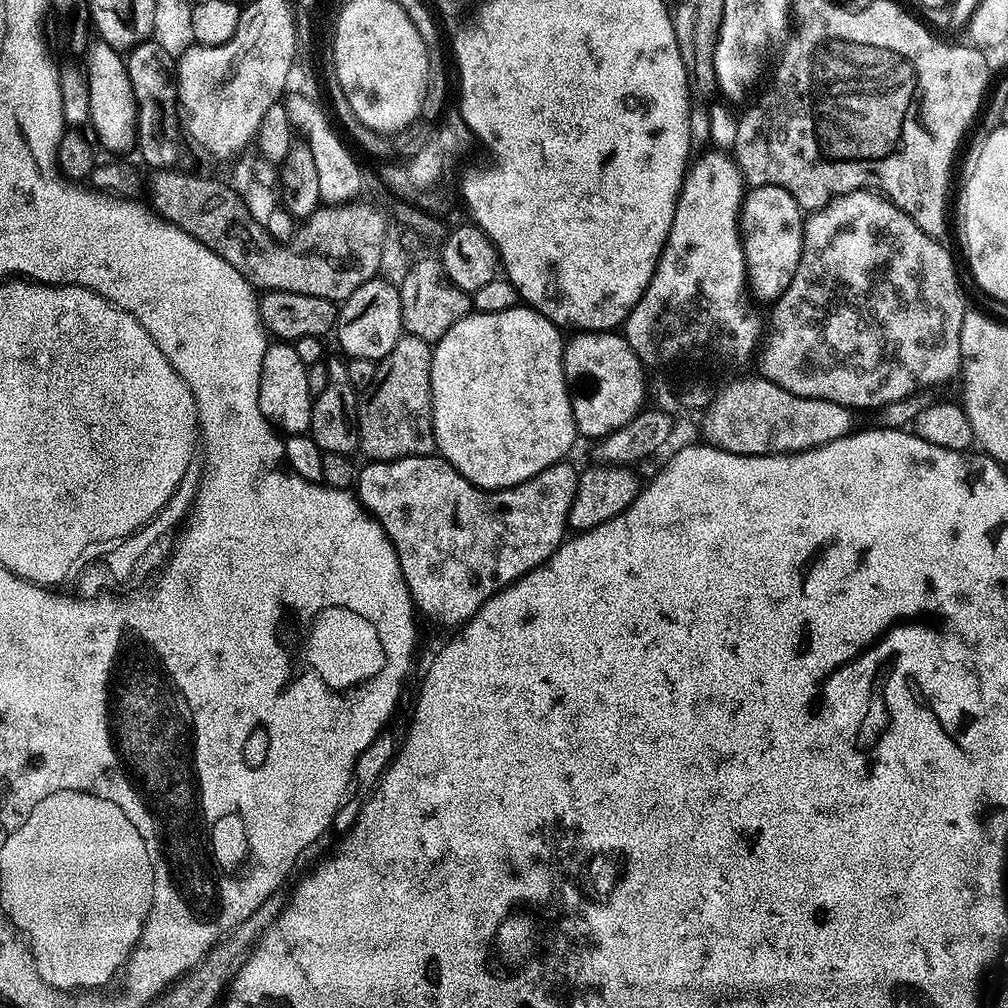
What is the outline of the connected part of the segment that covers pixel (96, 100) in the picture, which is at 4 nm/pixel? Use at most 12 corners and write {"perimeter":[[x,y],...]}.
{"perimeter":[[87,49],[90,128],[99,147],[137,147],[125,57]]}

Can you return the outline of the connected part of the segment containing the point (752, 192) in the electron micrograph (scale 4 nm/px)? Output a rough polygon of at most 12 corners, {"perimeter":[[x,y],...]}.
{"perimeter":[[782,186],[738,213],[746,284],[775,302],[798,268],[805,217]]}

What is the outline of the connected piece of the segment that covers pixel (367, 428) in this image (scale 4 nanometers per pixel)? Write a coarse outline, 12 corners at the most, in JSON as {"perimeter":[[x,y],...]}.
{"perimeter":[[404,334],[358,404],[369,461],[436,452],[429,341]]}

